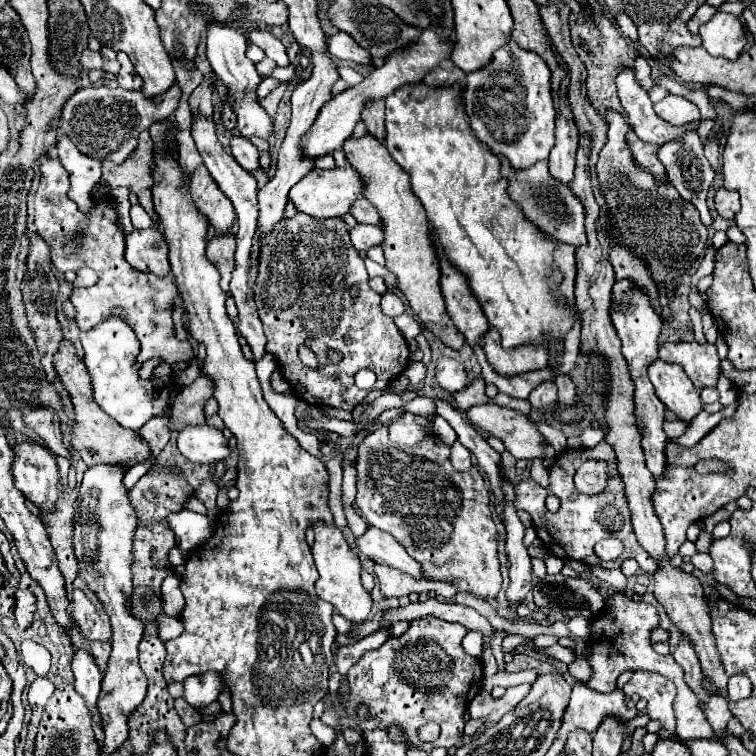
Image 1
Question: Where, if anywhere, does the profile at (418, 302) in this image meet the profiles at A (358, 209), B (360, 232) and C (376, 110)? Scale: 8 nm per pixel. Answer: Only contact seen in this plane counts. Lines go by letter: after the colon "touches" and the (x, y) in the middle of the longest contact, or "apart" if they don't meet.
A: touches (375, 208)
B: touches (382, 233)
C: touches (375, 137)

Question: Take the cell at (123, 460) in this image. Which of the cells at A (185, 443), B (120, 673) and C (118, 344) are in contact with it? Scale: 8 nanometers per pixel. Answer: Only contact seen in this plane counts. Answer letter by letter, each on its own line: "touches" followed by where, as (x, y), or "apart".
A: apart
B: touches (108, 465)
C: touches (98, 403)

